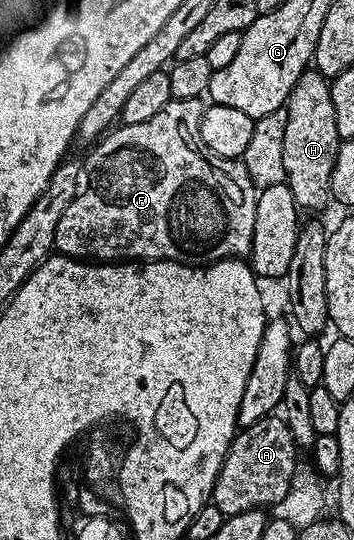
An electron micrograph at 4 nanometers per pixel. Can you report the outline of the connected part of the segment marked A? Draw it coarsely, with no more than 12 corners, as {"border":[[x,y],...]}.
{"border":[[281,415],[235,435],[214,483],[228,516],[273,509],[300,449]]}

